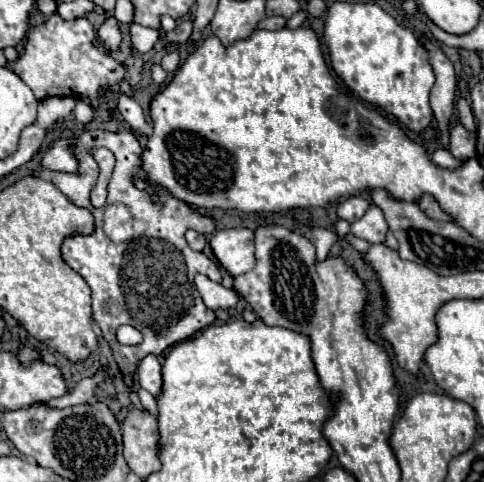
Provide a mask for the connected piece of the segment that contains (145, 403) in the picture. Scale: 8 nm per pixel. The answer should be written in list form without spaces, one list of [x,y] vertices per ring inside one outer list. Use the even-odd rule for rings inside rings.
[[[143,388],[138,390],[138,396],[142,406],[155,417],[158,415],[158,406],[155,398]]]

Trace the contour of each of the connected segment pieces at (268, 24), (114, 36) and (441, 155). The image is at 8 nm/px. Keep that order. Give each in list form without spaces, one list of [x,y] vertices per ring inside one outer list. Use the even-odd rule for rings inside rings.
[[[270,16],[260,20],[258,28],[266,28],[266,30],[282,30],[286,26],[286,20],[282,16]]]
[[[108,16],[106,22],[100,26],[98,30],[98,38],[100,42],[108,48],[108,50],[116,50],[122,42],[122,30],[118,26],[118,20],[114,16]]]
[[[440,148],[438,152],[434,152],[432,158],[434,158],[436,164],[440,164],[440,166],[444,166],[444,168],[458,168],[458,166],[464,164],[464,160],[456,160],[456,158],[454,158],[448,150],[444,150],[444,148]]]

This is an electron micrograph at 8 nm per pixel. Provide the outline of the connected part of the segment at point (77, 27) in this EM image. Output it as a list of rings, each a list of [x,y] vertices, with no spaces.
[[[52,14],[46,22],[30,30],[24,54],[14,62],[14,72],[32,88],[36,100],[44,100],[46,96],[74,96],[92,102],[125,76],[123,66],[96,48],[94,38],[94,26],[86,18],[62,20],[58,14]]]

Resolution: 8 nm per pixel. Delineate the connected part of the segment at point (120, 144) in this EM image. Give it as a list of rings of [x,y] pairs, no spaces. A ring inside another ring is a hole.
[[[92,130],[78,136],[78,148],[76,156],[80,160],[78,174],[62,174],[54,172],[50,174],[50,182],[72,202],[88,208],[88,190],[92,190],[94,180],[98,180],[98,164],[92,156],[94,148],[108,148],[116,156],[116,166],[112,172],[112,178],[108,182],[108,198],[106,204],[124,204],[128,206],[134,220],[142,220],[148,224],[148,230],[142,238],[126,244],[114,244],[102,230],[102,212],[104,208],[92,208],[96,230],[92,236],[74,236],[66,238],[62,244],[62,258],[64,262],[76,270],[92,288],[92,312],[94,320],[98,322],[102,330],[102,338],[110,344],[112,354],[116,358],[116,364],[124,376],[124,384],[128,388],[134,386],[132,374],[138,368],[138,362],[148,356],[156,354],[160,356],[170,346],[178,344],[180,340],[186,340],[194,336],[198,330],[210,326],[216,320],[214,310],[206,308],[200,292],[194,286],[194,276],[204,274],[212,282],[222,282],[218,264],[210,258],[206,258],[202,252],[194,252],[184,234],[188,228],[200,230],[200,232],[214,232],[216,224],[212,218],[200,216],[194,208],[184,204],[182,200],[176,200],[174,196],[168,196],[168,192],[162,190],[160,202],[152,202],[150,194],[146,190],[138,190],[132,182],[132,178],[142,174],[140,168],[140,144],[136,134],[122,130],[122,132],[110,132],[110,130]],[[122,324],[130,324],[140,330],[142,344],[138,346],[122,346],[116,340],[116,330]]]

